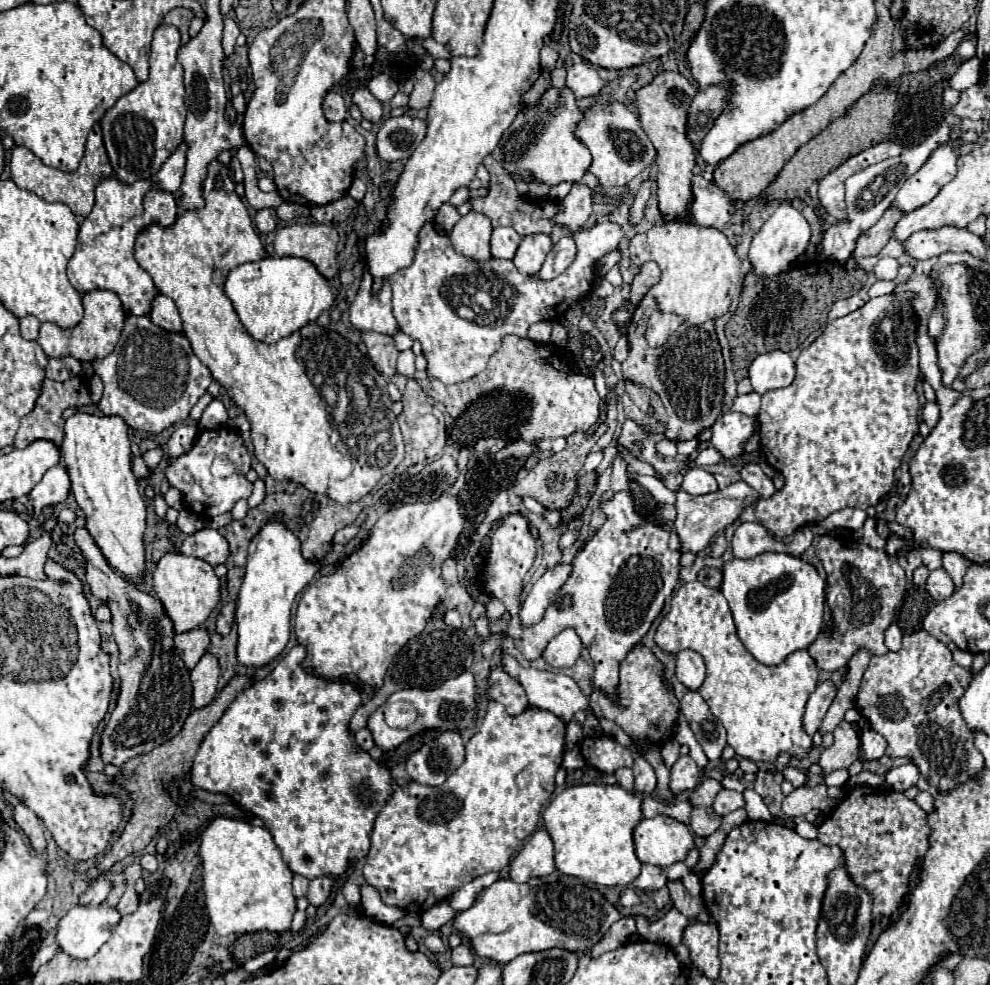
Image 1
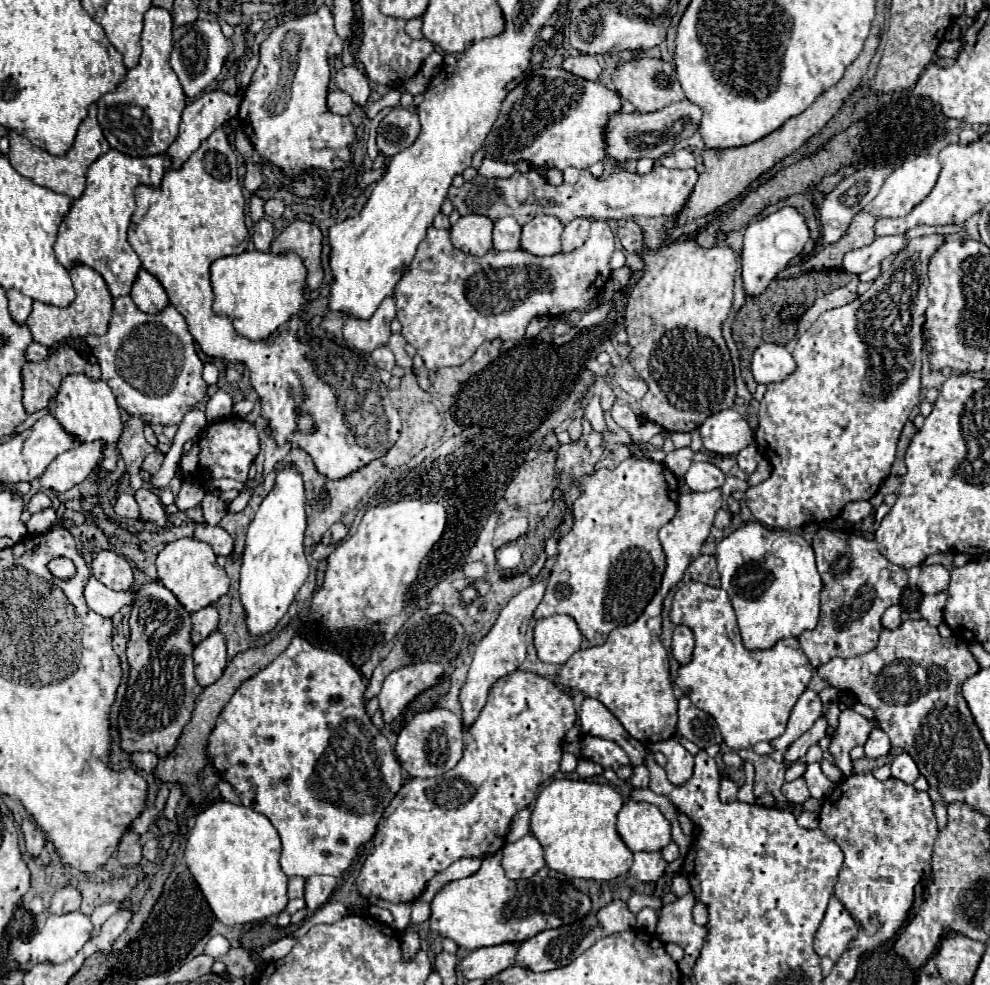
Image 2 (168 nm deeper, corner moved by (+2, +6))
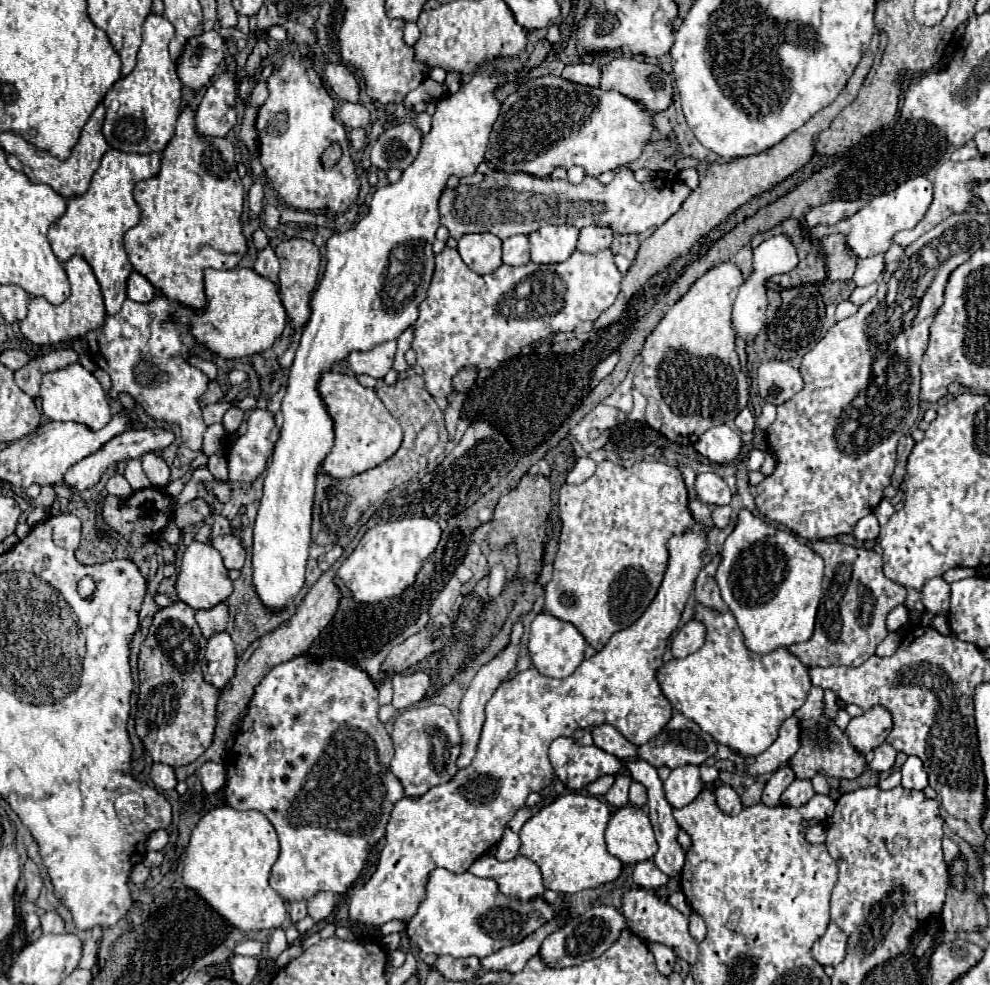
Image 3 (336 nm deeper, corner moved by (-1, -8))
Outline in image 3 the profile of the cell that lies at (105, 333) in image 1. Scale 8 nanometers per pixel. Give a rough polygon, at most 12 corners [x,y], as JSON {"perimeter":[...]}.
{"perimeter":[[83,256],[63,264],[71,296],[29,298],[21,332],[37,346],[99,328],[101,288]]}

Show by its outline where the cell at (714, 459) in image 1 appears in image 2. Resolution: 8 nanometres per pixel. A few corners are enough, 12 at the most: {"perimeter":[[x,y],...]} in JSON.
{"perimeter":[[692,448],[666,454],[664,466],[682,476],[692,464]]}

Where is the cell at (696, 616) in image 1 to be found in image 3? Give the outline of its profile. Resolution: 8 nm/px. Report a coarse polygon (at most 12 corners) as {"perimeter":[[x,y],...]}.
{"perimeter":[[699,604],[705,644],[657,670],[675,710],[759,756],[811,690],[787,648],[743,644]]}

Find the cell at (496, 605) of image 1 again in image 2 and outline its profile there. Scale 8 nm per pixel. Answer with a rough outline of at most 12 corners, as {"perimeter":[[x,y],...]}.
{"perimeter":[[470,562],[464,574],[470,580],[488,580],[486,564]]}

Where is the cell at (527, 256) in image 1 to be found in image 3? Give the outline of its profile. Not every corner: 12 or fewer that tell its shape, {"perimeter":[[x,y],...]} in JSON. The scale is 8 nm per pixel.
{"perimeter":[[543,226],[529,236],[535,264],[575,252],[575,226]]}

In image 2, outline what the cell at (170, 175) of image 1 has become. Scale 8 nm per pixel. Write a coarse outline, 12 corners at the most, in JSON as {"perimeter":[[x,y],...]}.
{"perimeter":[[220,90],[190,102],[166,150],[170,170],[238,114],[240,98]]}

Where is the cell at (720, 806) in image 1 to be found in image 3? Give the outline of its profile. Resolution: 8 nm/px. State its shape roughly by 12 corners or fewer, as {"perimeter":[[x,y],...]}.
{"perimeter":[[727,784],[715,790],[715,800],[725,814],[743,808],[737,792]]}

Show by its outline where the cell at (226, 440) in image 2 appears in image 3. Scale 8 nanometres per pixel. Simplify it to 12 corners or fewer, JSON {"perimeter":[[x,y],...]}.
{"perimeter":[[253,410],[227,454],[229,480],[251,484],[279,438],[269,410]]}

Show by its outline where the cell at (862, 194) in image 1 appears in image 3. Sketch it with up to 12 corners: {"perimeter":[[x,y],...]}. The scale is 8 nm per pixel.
{"perimeter":[[865,200],[827,202],[811,208],[805,226],[851,216]]}

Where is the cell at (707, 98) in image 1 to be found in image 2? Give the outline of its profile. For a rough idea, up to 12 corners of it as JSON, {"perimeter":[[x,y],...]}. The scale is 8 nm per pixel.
{"perimeter":[[680,100],[652,114],[616,112],[604,126],[618,166],[660,158],[690,138],[702,108]]}

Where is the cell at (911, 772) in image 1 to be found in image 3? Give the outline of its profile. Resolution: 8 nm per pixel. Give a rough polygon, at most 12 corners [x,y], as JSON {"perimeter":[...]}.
{"perimeter":[[909,756],[901,768],[901,786],[923,790],[929,784],[919,756]]}

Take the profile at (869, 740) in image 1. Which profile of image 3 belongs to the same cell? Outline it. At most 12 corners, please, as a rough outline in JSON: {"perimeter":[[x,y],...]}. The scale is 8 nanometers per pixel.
{"perimeter":[[889,744],[875,748],[871,772],[887,772],[895,764],[897,750]]}

